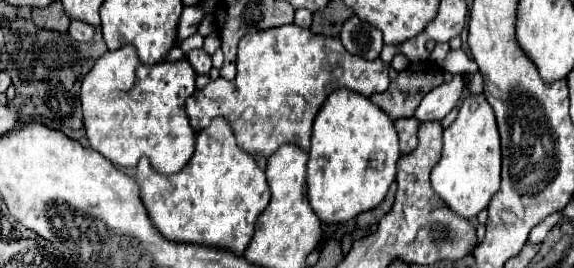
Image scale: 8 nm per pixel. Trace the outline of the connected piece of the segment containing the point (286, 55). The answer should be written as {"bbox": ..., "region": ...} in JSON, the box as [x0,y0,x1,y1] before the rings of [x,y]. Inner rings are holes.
{"bbox":[187,23,389,157],"region":[[[295,23],[253,31],[239,43],[233,89],[231,81],[221,77],[211,81],[211,87],[197,89],[187,99],[187,113],[195,131],[203,131],[217,117],[229,119],[239,147],[249,155],[255,155],[257,151],[259,155],[269,157],[285,143],[295,143],[309,151],[311,125],[327,95],[341,87],[365,97],[385,91],[389,87],[387,69],[389,65],[381,59],[365,61],[363,57],[343,51],[337,37],[315,35],[311,29],[301,29]],[[323,63],[327,63],[327,67],[323,67]]]}

